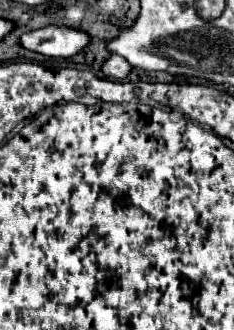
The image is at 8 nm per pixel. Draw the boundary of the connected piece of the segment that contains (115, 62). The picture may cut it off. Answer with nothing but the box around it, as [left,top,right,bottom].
[102,54,132,80]

